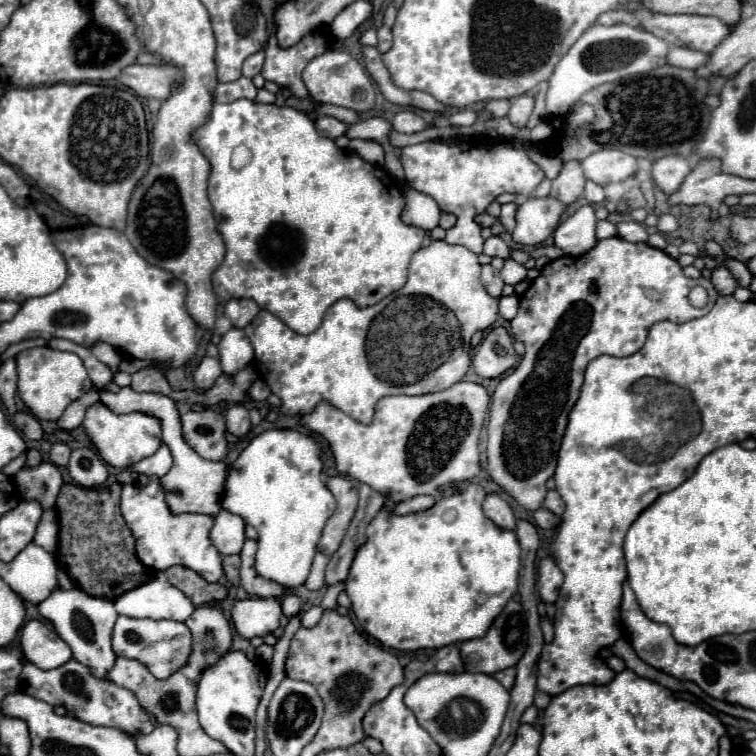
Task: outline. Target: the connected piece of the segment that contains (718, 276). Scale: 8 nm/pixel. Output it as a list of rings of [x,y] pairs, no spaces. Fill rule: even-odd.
[[[717,266],[717,268],[715,268],[711,280],[713,280],[713,286],[715,286],[715,290],[717,290],[719,296],[729,296],[729,294],[733,294],[733,290],[737,288],[735,278],[733,278],[731,272],[729,272],[727,268],[723,268],[723,266]]]

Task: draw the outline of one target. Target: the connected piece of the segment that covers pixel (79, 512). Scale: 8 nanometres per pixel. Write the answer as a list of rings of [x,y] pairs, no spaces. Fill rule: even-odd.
[[[63,484],[57,498],[59,544],[55,558],[69,578],[89,596],[117,600],[121,594],[151,580],[153,572],[135,556],[135,538],[119,510],[121,484],[103,488],[79,488]]]

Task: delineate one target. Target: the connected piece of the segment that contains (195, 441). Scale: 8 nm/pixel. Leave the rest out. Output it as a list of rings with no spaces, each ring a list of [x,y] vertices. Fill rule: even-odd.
[[[213,410],[187,412],[181,416],[185,442],[205,460],[221,462],[227,456],[225,416]]]

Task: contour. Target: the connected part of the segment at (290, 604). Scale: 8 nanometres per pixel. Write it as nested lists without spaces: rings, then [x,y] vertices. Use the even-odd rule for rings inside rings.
[[[285,594],[281,606],[283,606],[283,614],[291,618],[291,616],[299,614],[299,610],[301,610],[301,600],[299,600],[295,594]]]

